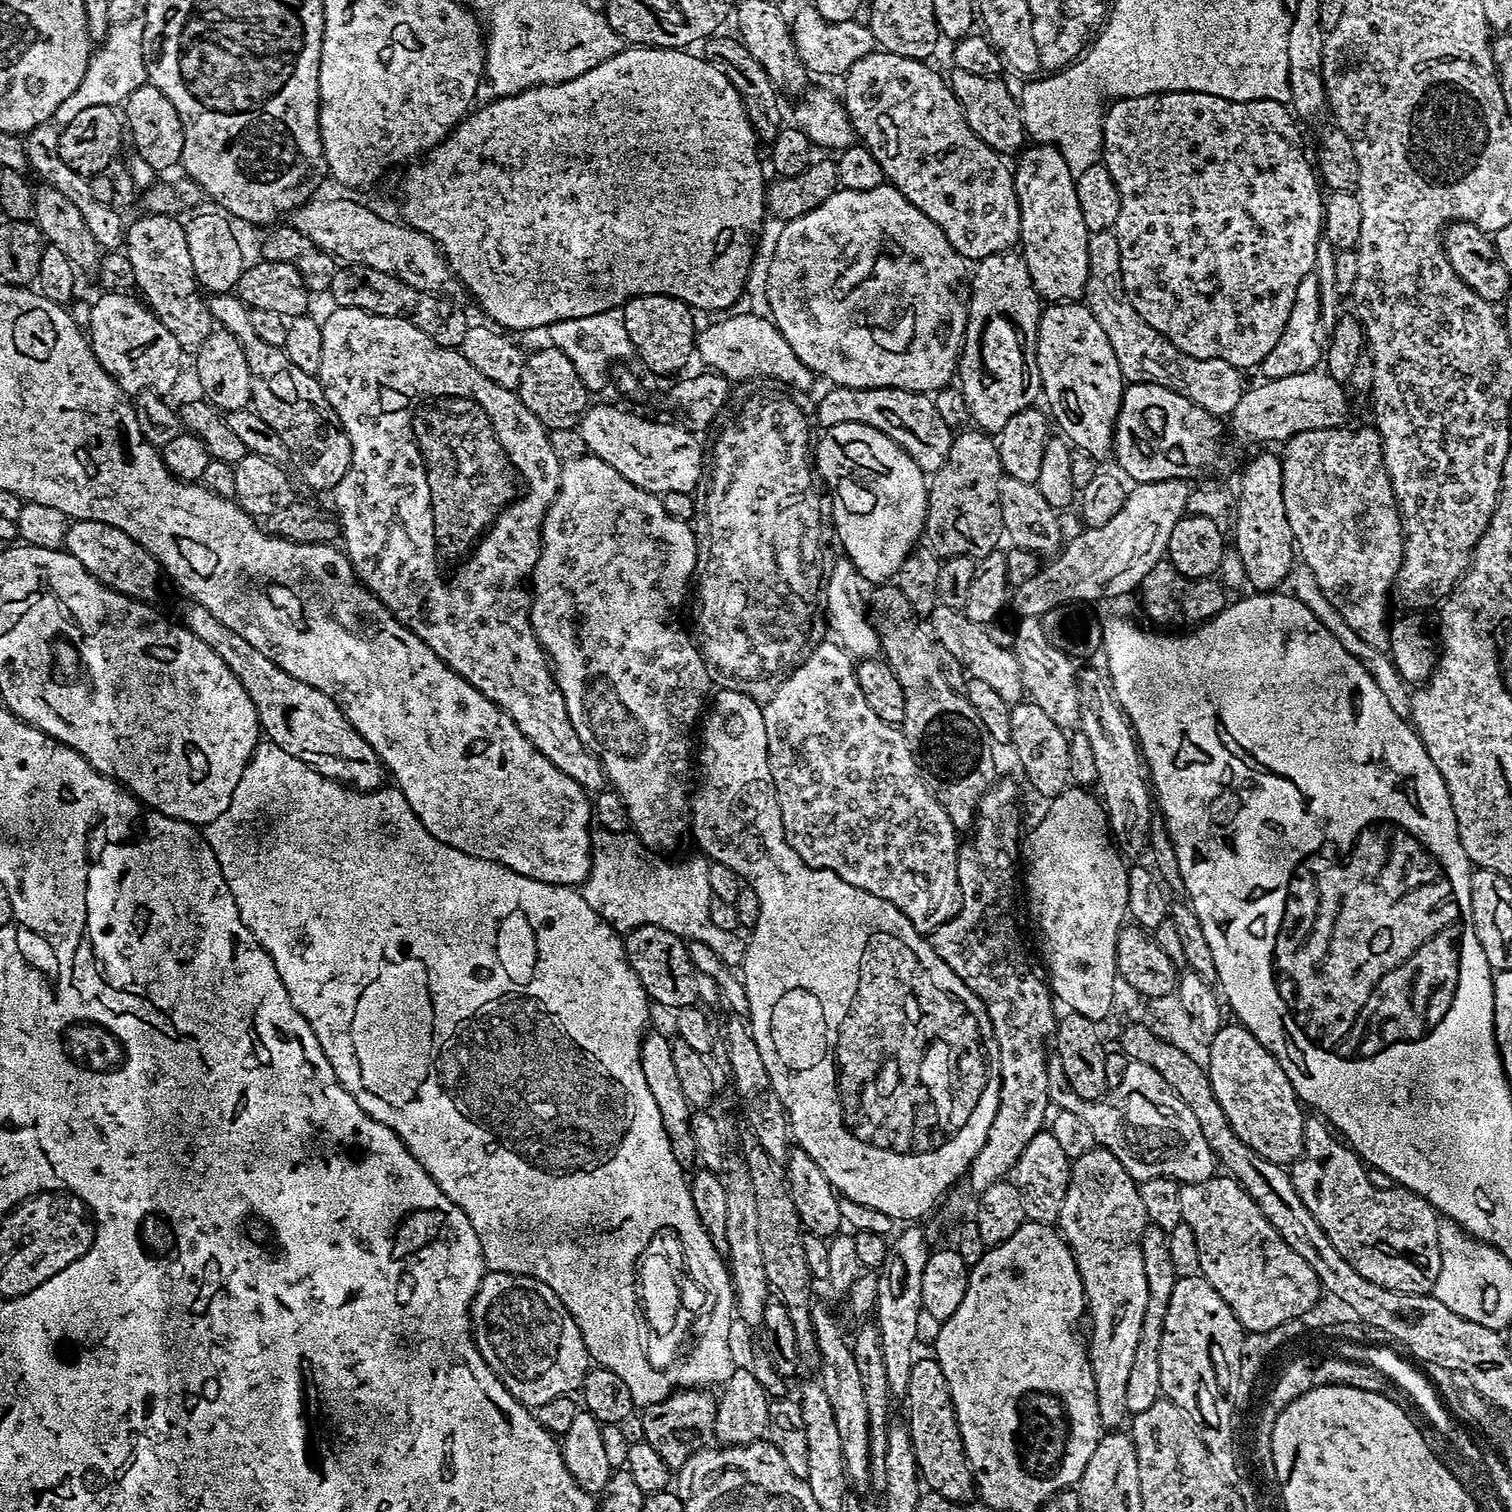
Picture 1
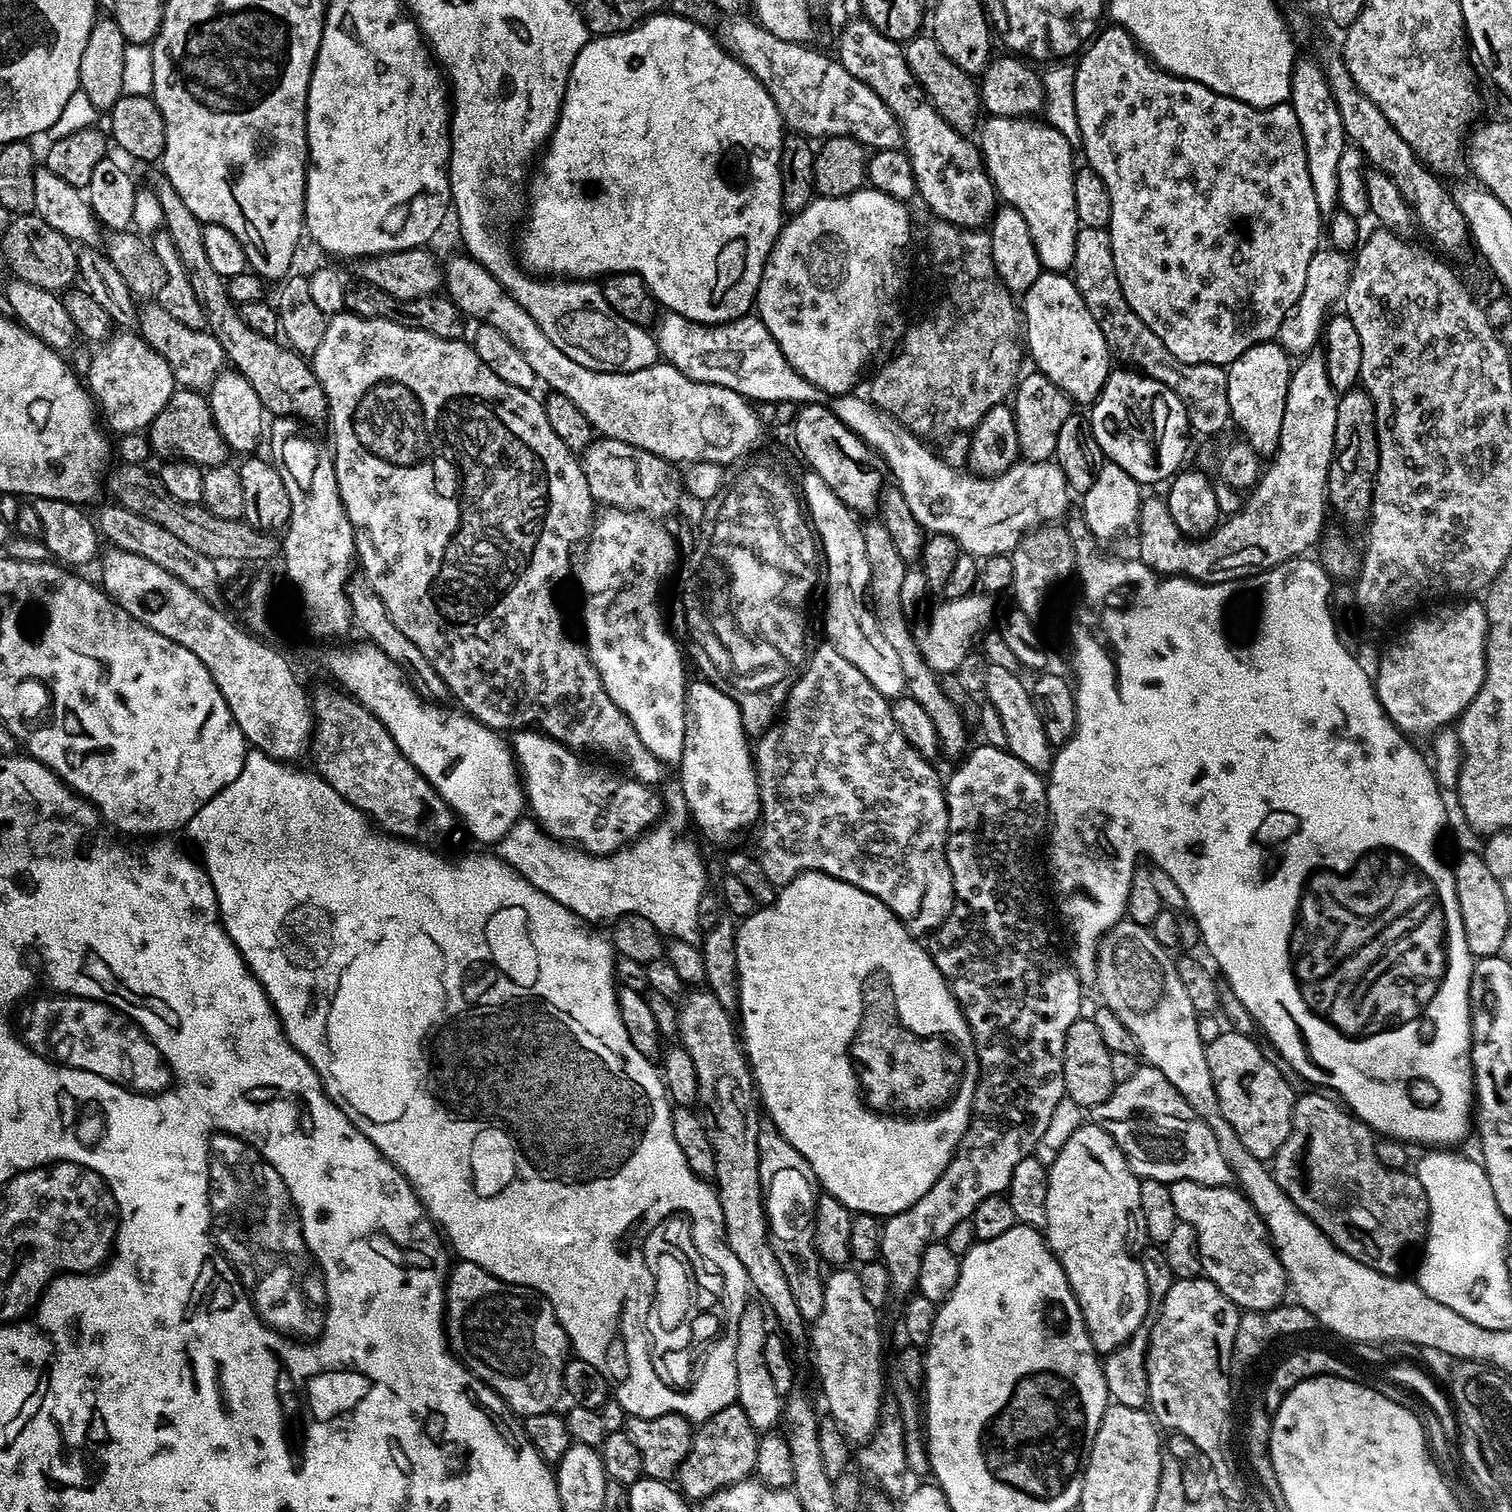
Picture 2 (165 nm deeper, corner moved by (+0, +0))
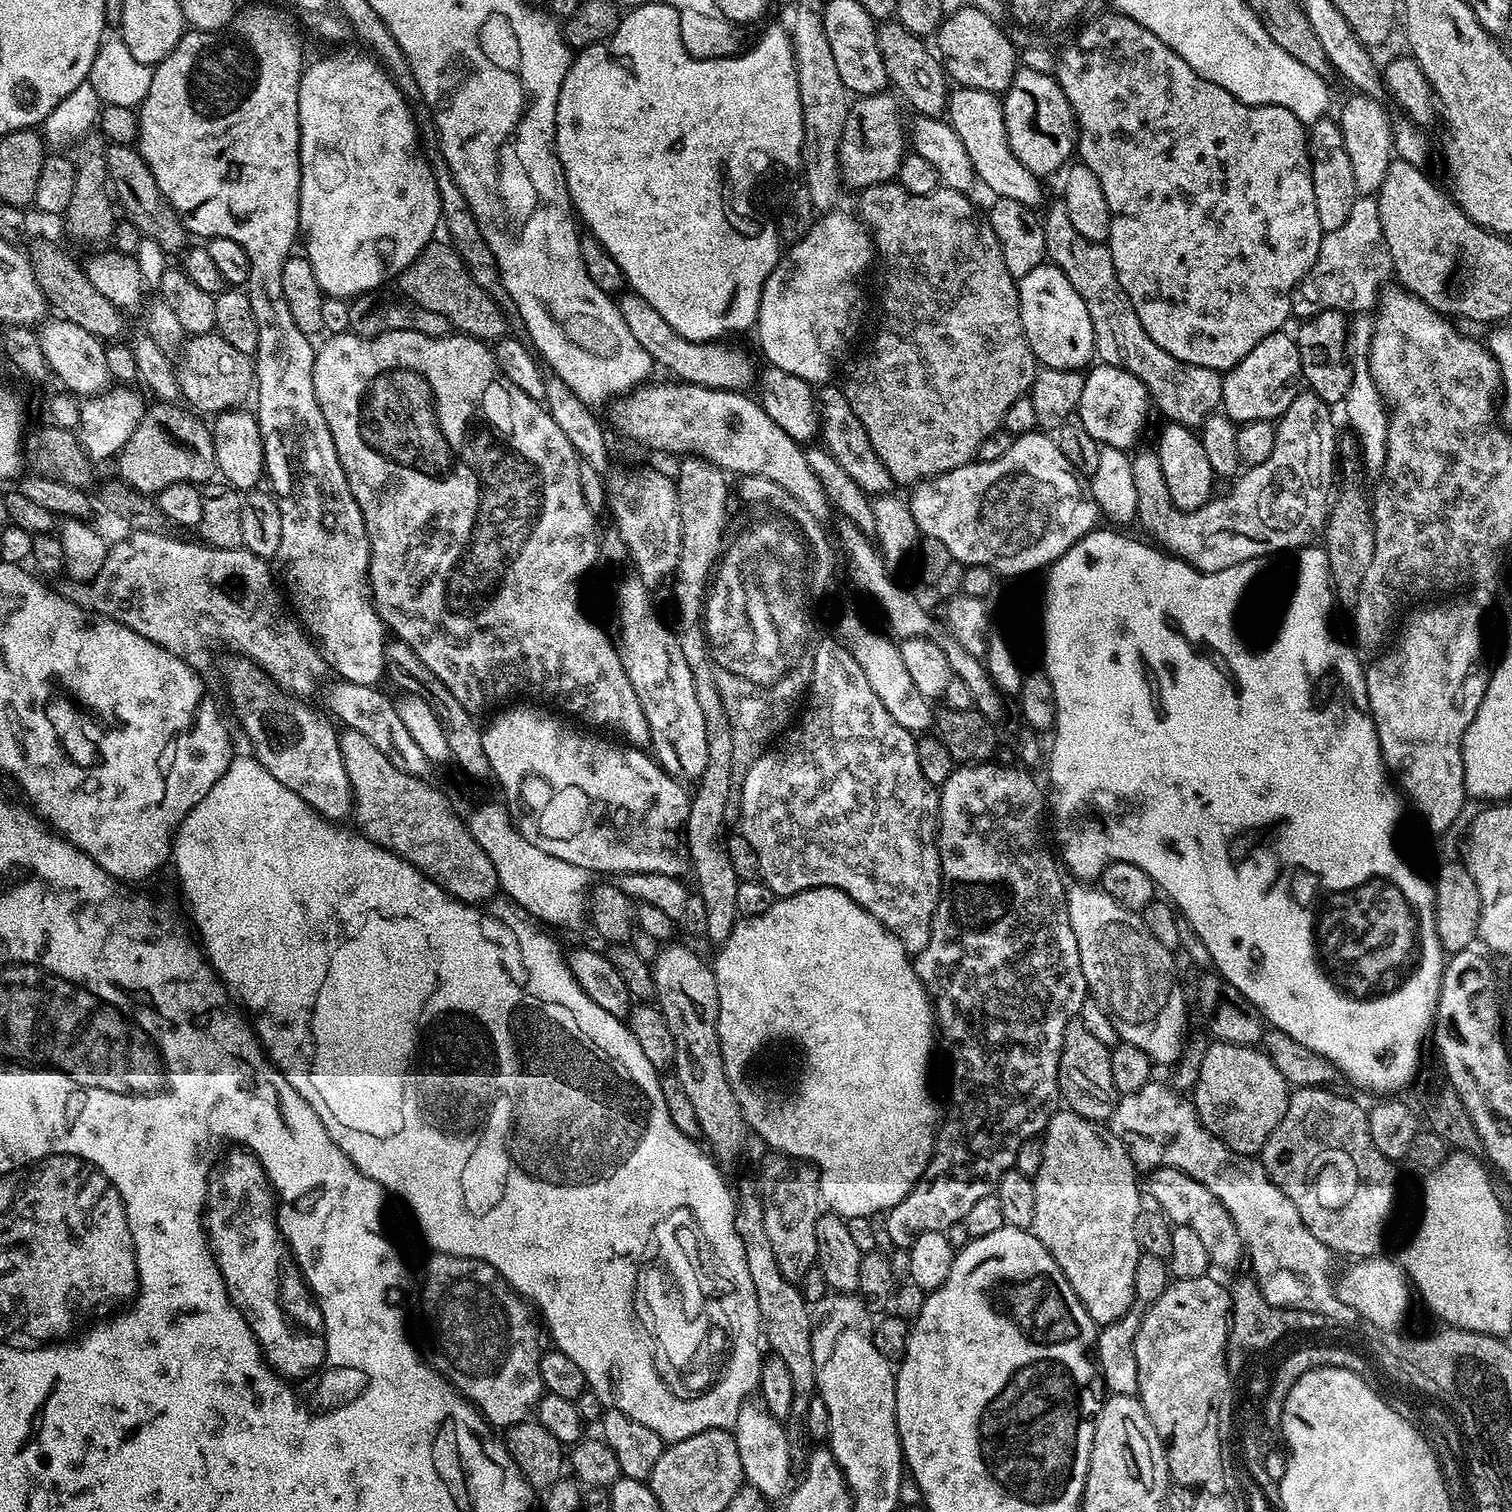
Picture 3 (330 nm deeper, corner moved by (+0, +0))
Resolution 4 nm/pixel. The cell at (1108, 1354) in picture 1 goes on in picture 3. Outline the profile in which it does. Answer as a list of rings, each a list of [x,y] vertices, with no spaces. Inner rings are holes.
[[[1071,1110],[1056,1111],[1042,1139],[1042,1166],[1034,1177],[1034,1222],[1030,1231],[1038,1238],[1038,1242],[1042,1242],[1042,1246],[1046,1246],[1054,1262],[1058,1262],[1074,1294],[1078,1294],[1086,1314],[1090,1314],[1098,1326],[1109,1324],[1122,1318],[1136,1298],[1134,1270],[1142,1251],[1134,1230],[1134,1218],[1138,1218],[1142,1211],[1142,1188],[1136,1185],[1138,1169],[1129,1158],[1128,1149],[1114,1135],[1111,1127],[1087,1120]]]

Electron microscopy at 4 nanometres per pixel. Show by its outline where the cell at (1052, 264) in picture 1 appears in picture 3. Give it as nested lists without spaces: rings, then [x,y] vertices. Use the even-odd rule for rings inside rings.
[[[957,87],[948,97],[946,119],[962,138],[962,146],[966,146],[966,154],[970,154],[970,162],[978,174],[981,185],[993,193],[993,197],[1014,198],[1029,206],[1036,206],[1040,200],[1041,181],[1022,162],[1008,145],[1008,135],[1004,129],[1004,105],[999,95],[983,92],[977,88]]]

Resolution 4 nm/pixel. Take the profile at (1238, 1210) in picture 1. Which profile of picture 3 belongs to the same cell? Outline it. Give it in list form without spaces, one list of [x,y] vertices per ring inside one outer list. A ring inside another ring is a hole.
[[[1162,1167],[1153,1168],[1147,1173],[1146,1180],[1148,1180],[1147,1195],[1149,1192],[1153,1202],[1156,1203],[1153,1205],[1163,1212],[1173,1225],[1190,1226],[1190,1230],[1194,1230],[1194,1234],[1202,1238],[1208,1259],[1215,1267],[1217,1264],[1220,1268],[1232,1268],[1239,1262],[1240,1256],[1242,1260],[1246,1249],[1240,1241],[1240,1235],[1226,1206],[1222,1206],[1222,1202],[1214,1198],[1214,1194],[1210,1194],[1210,1190],[1202,1186],[1202,1182],[1194,1182],[1194,1178],[1190,1178],[1177,1168]]]

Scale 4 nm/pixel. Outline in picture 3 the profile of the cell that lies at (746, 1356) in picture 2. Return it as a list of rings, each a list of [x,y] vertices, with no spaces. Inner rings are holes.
[[[759,1398],[745,1399],[744,1405],[734,1413],[734,1424],[735,1420],[734,1435],[738,1458],[742,1458],[745,1481],[754,1485],[766,1498],[783,1497],[789,1491],[788,1475],[792,1472],[792,1444],[788,1441],[785,1425],[777,1416],[770,1414],[768,1407]]]

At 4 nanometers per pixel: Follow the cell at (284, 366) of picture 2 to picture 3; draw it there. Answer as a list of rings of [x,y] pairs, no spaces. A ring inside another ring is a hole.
[[[112,144],[107,153],[108,179],[119,207],[121,209],[124,207],[129,212],[127,215],[133,226],[140,231],[141,237],[151,237],[164,253],[173,254],[176,251],[179,253],[189,243],[187,242],[190,240],[189,233],[185,232],[179,214],[172,207],[166,206],[148,163],[143,160],[135,147],[127,144]]]

